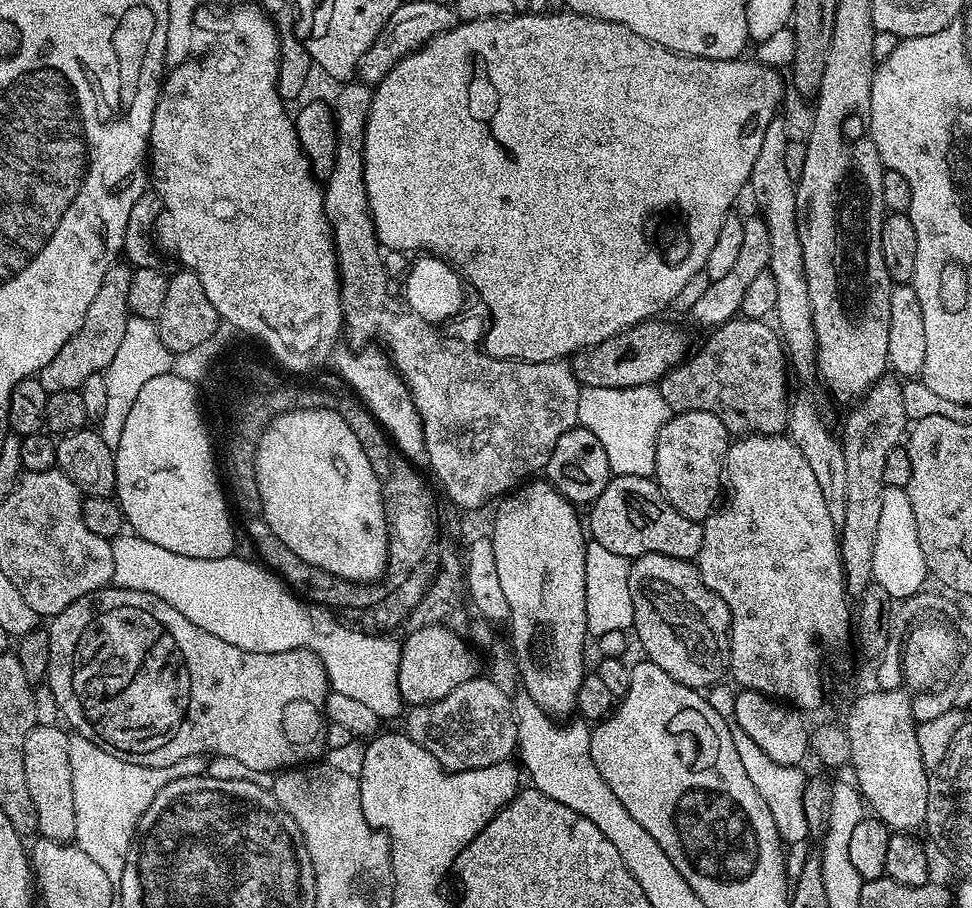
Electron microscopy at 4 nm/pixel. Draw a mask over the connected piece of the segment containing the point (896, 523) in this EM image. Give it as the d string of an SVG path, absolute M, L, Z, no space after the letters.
M901 485L883 487L880 518L873 548L873 581L881 585L894 600L908 599L921 591L928 578L925 556L918 545L916 523L907 489Z

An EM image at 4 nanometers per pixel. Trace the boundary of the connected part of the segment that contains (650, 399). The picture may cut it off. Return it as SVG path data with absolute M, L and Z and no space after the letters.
M639 384L633 388L580 389L579 427L590 430L590 434L602 442L613 476L655 477L658 434L669 415L666 398L662 398L659 387L650 384Z

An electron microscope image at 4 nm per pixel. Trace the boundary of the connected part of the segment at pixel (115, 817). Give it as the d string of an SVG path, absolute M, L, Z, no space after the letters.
M72 734L68 740L70 771L73 774L74 817L77 819L75 840L83 844L83 849L87 851L91 861L99 865L103 873L108 874L113 882L119 882L132 840L136 836L136 827L150 802L154 802L156 795L166 786L170 786L170 782L178 778L201 775L206 768L205 757L182 758L182 762L174 762L174 766L138 766L134 762L114 758L114 754L106 754L106 750L102 750L102 746L94 746L90 738Z

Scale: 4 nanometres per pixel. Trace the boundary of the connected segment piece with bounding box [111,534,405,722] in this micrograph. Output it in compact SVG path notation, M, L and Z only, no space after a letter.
M120 534L111 541L112 553L114 554L114 574L112 575L112 584L118 588L126 590L142 590L154 594L158 598L162 598L162 602L166 602L170 606L174 606L174 610L178 610L178 614L186 614L186 618L190 618L190 622L194 622L194 626L202 626L202 630L206 630L206 634L214 634L214 638L222 638L222 642L230 642L230 646L238 646L238 650L250 650L254 654L282 654L288 650L298 650L305 648L310 650L322 662L322 666L328 675L328 682L331 691L338 694L347 694L350 698L356 699L370 710L374 710L374 714L378 714L381 721L388 722L399 714L400 708L405 707L402 694L398 690L398 662L400 661L400 644L388 634L373 634L368 630L361 630L357 627L349 627L346 623L336 622L333 628L330 625L316 624L316 616L311 612L313 609L301 597L293 594L286 587L283 580L274 573L268 571L263 564L255 559L243 560L240 554L233 554L226 558L186 558L182 554L173 554L171 550L165 550L162 546L154 546L154 542L146 542L146 538L135 534Z

